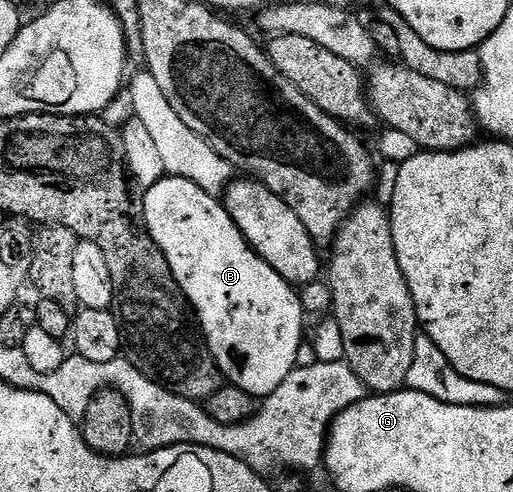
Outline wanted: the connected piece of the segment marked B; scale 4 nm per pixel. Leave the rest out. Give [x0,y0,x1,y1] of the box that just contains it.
[142,177,304,397]

